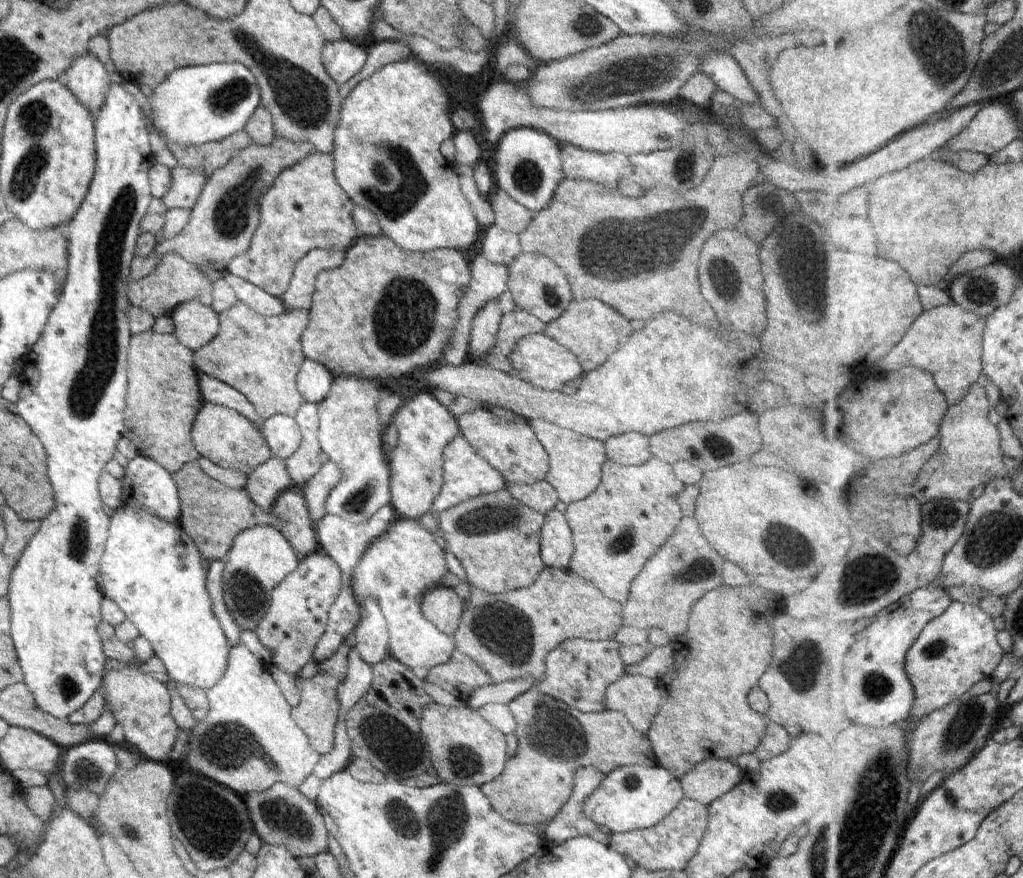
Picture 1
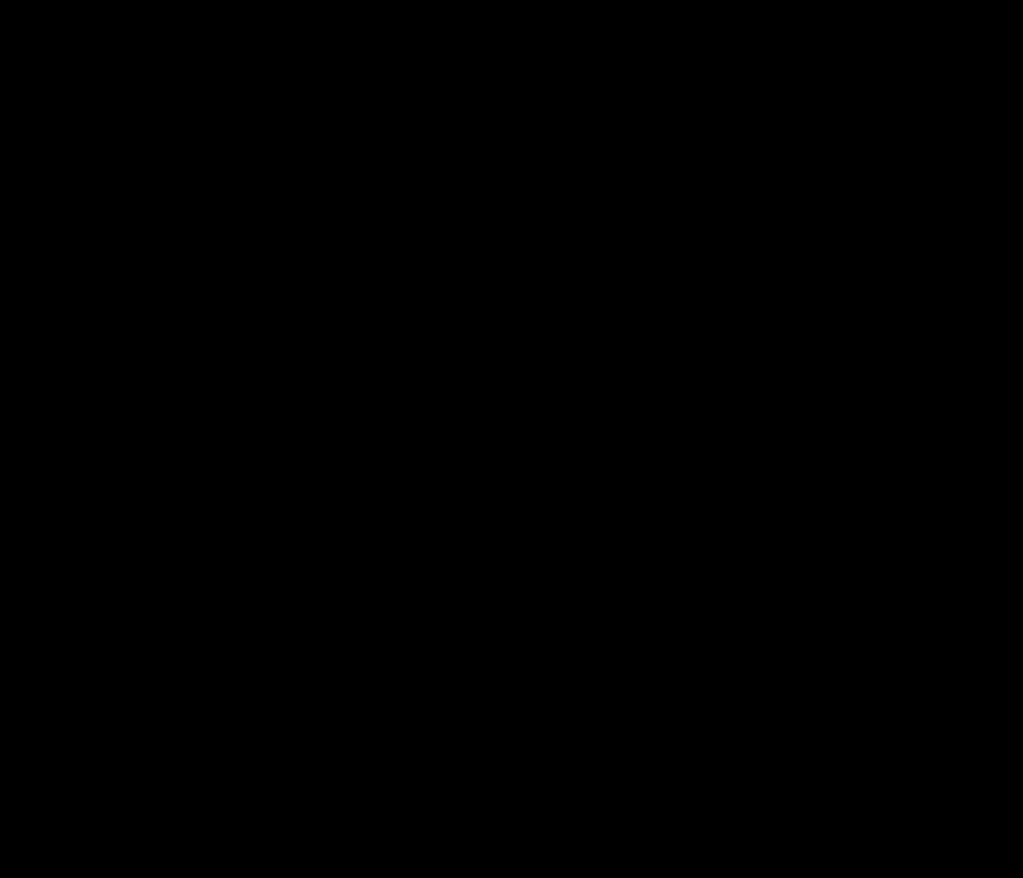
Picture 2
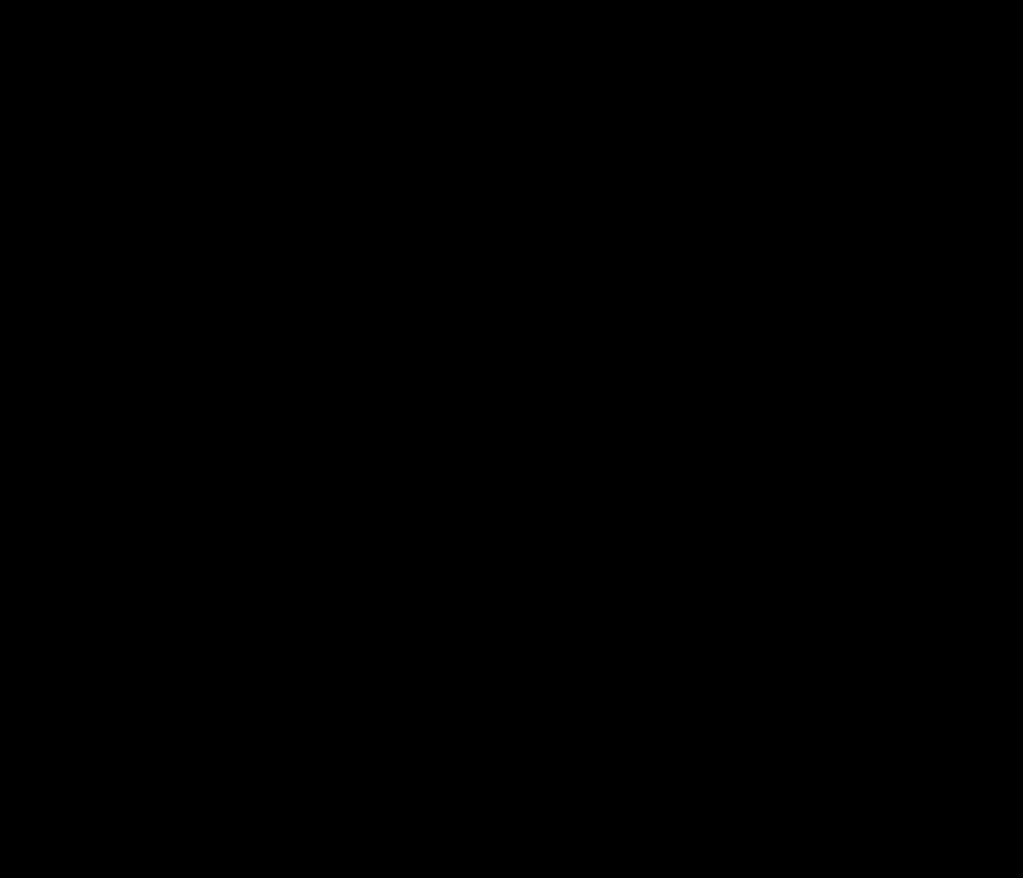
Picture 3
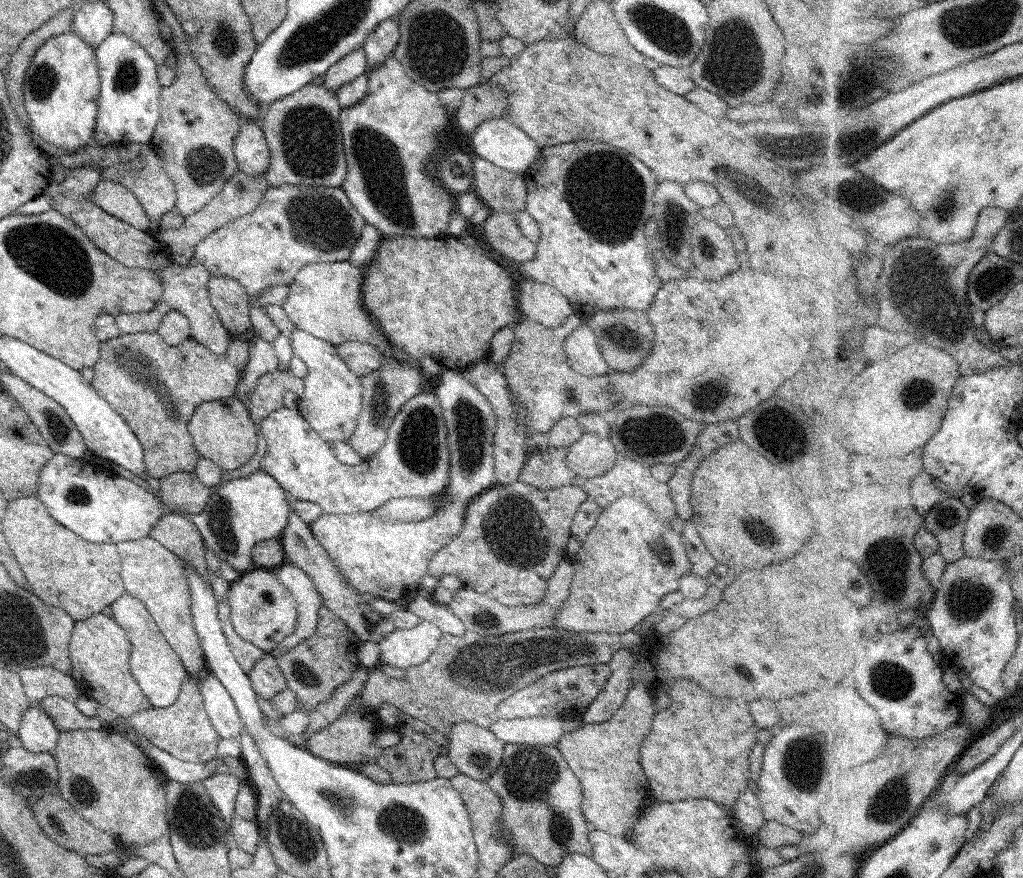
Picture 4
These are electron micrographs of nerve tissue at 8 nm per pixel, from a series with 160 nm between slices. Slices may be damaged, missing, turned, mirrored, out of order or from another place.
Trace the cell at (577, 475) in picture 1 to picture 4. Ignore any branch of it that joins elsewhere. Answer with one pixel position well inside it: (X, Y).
(545, 470)

